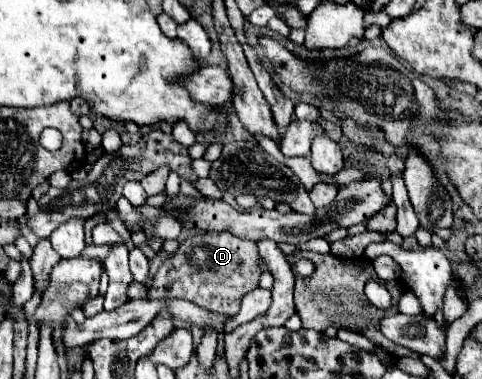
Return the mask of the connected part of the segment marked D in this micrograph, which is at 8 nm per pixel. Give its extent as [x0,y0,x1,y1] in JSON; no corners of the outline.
[150,234,260,316]

